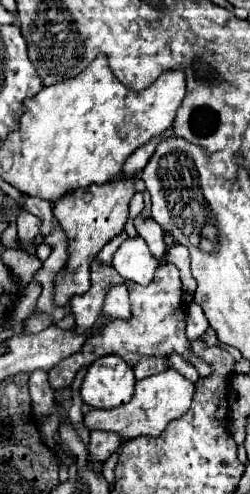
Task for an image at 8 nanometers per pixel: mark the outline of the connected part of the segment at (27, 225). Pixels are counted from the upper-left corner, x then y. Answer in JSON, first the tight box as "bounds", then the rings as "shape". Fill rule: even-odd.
{"bounds":[17,211,41,249],"shape":[[[23,211],[17,217],[17,233],[19,233],[19,249],[27,249],[27,245],[33,245],[35,237],[39,235],[39,225],[41,221],[33,217],[31,213]]]}

